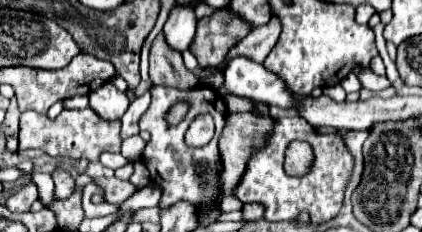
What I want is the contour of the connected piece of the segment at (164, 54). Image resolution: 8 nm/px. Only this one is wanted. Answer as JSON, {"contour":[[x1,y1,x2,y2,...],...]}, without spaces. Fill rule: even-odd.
{"contour":[[158,34,158,38,154,40,154,46,150,50,150,66,152,66,150,76,154,84,178,88,178,90,192,90,198,84,198,78,190,70,186,70,182,62,182,54,166,46,164,34],[152,62,158,64,158,68,154,68]]}

